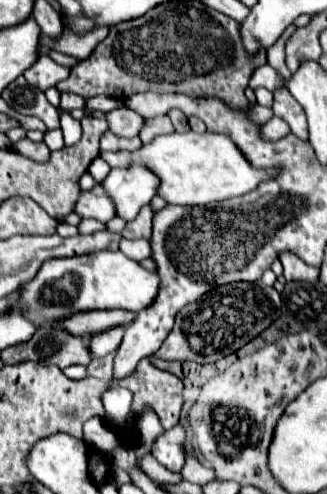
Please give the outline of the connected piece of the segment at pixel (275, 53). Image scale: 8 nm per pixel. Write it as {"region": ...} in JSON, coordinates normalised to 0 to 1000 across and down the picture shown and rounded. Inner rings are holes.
{"region":[[[881,53],[881,57],[869,61],[869,69],[850,77],[850,85],[832,93],[832,101],[820,101],[820,105],[826,105],[826,109],[820,109],[820,130],[826,130],[832,138],[844,138],[875,162],[881,162],[887,154],[881,154],[881,138],[875,138],[875,126],[869,126],[869,93],[875,93],[881,73],[887,73],[899,61],[905,61],[899,53]]]}

